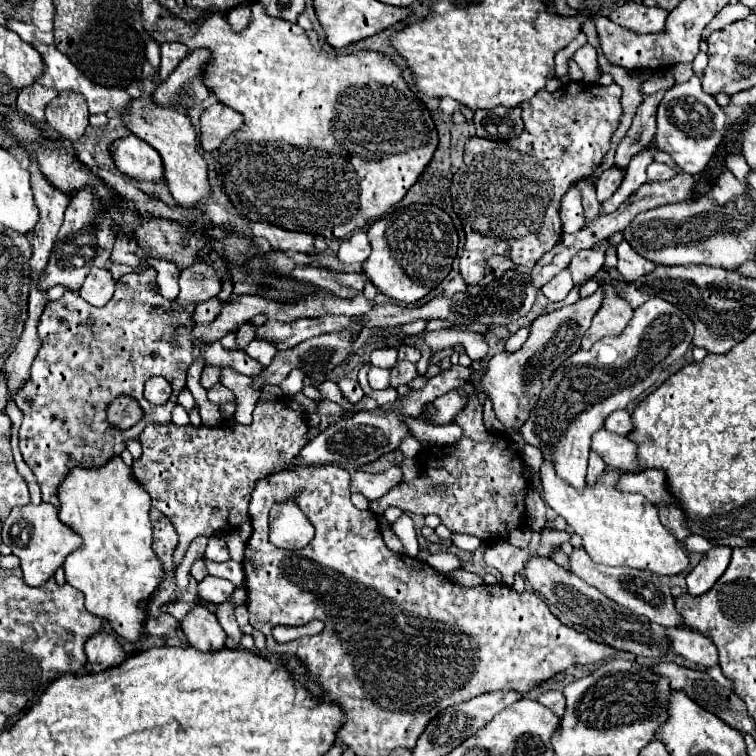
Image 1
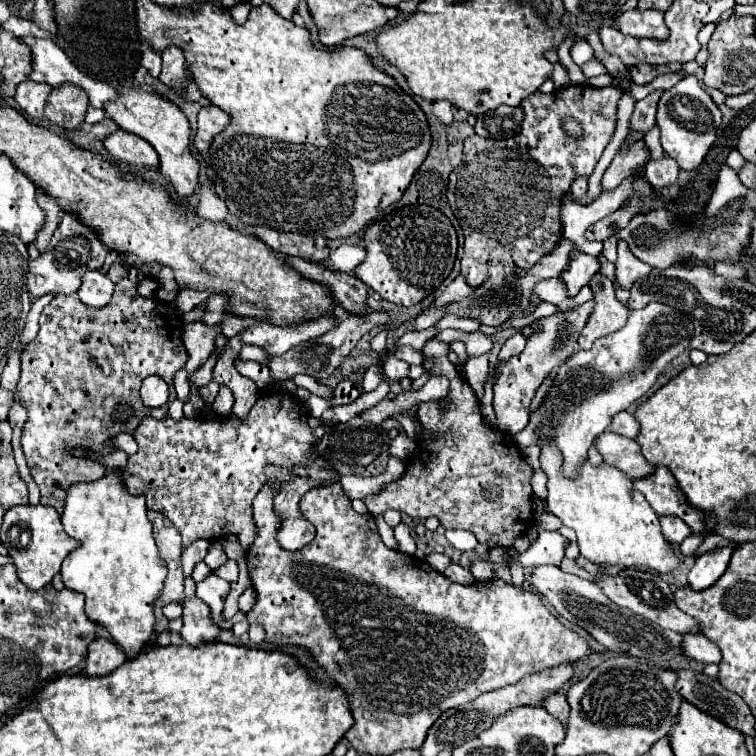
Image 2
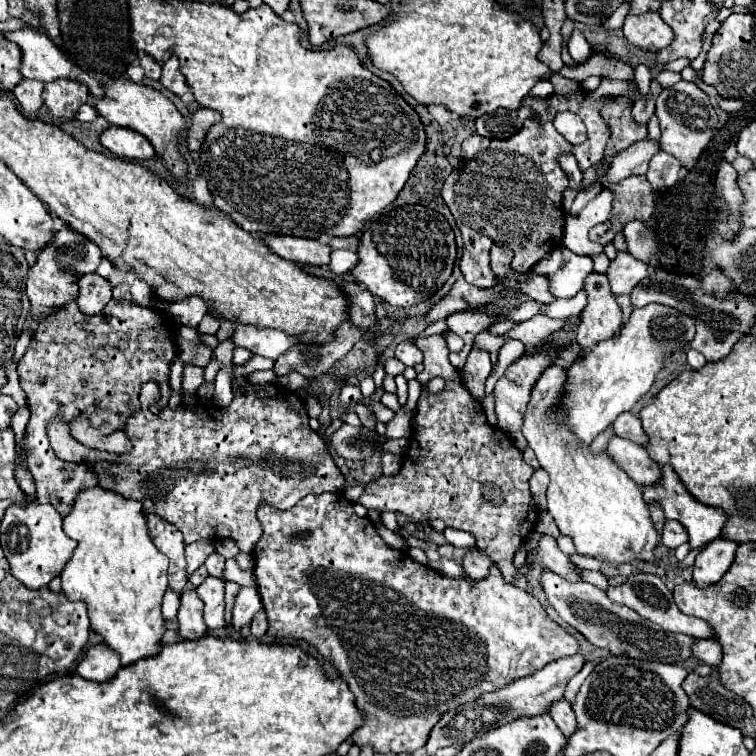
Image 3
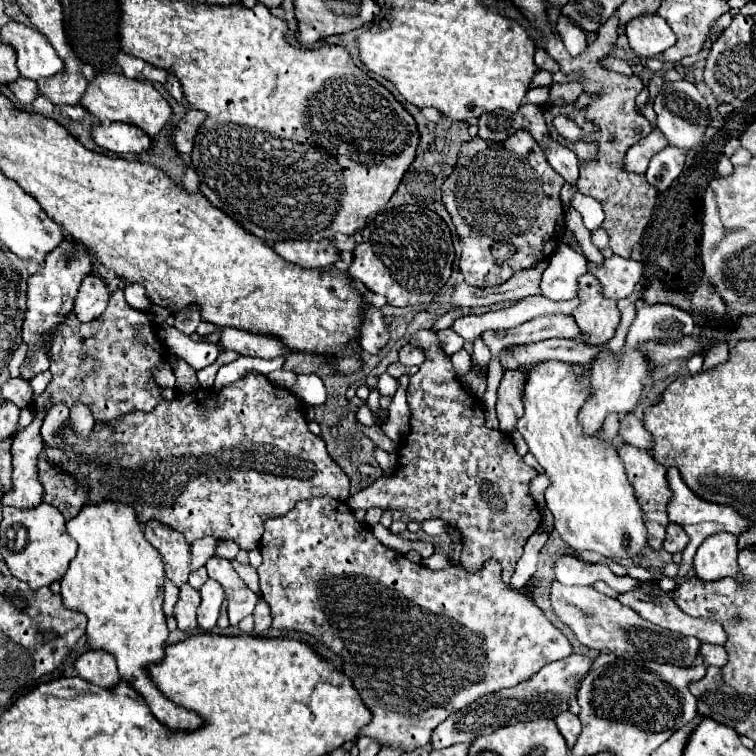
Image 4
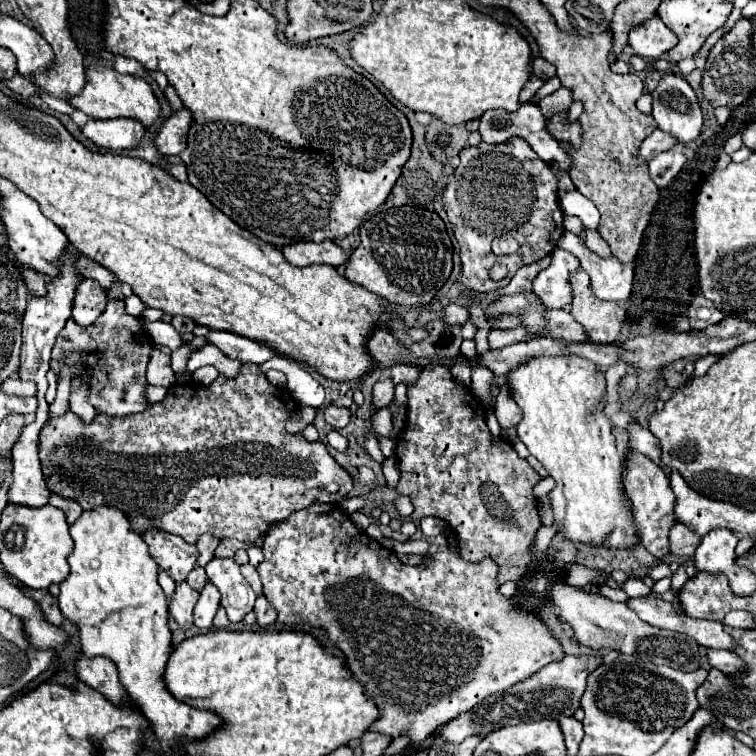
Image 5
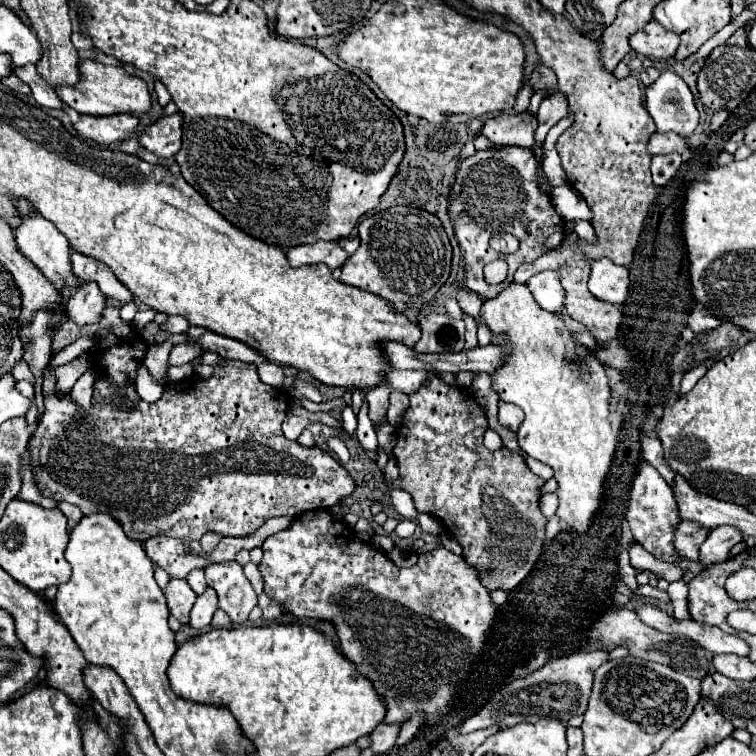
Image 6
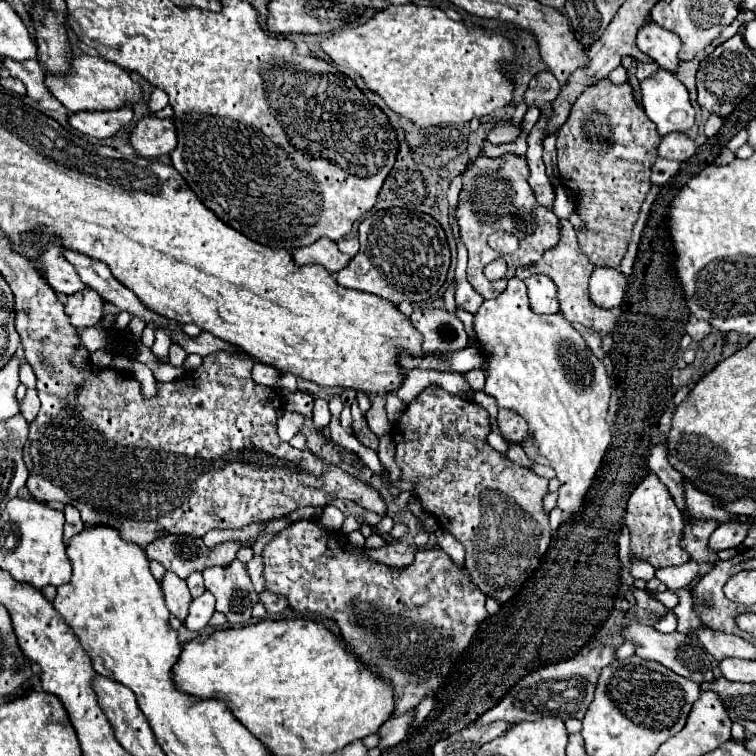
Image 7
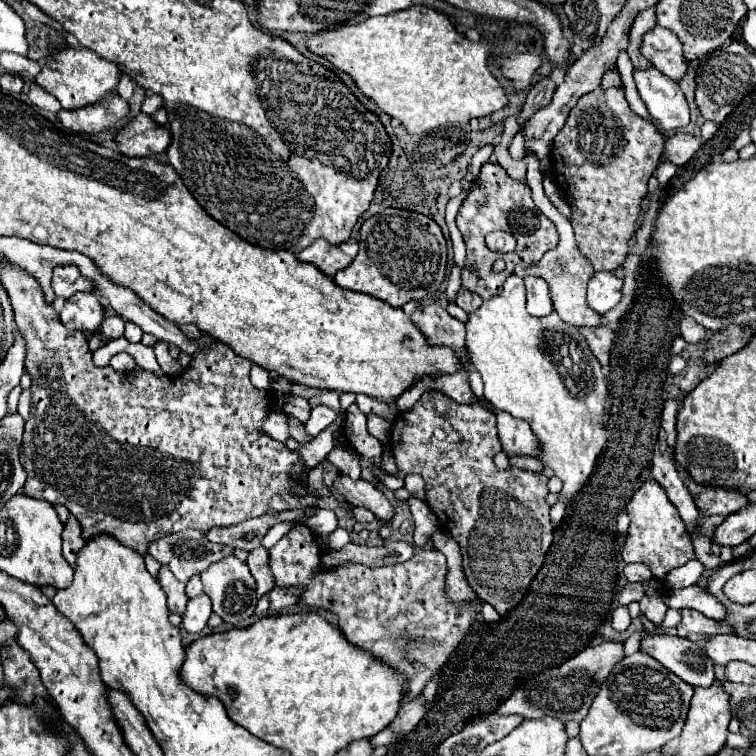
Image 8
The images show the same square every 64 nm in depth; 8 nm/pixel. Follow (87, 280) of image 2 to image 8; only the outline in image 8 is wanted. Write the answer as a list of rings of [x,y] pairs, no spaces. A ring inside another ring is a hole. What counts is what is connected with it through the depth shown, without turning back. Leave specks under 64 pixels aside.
[[[76,292],[68,298],[60,320],[68,330],[82,330],[86,334],[96,332],[104,320],[104,308],[94,292]]]

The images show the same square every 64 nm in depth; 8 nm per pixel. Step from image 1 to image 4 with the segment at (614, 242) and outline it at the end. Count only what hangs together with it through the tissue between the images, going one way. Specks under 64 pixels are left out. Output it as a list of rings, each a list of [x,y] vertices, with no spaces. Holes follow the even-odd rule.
[[[560,244],[552,254],[552,264],[544,270],[540,290],[550,300],[572,300],[578,296],[578,278],[588,272],[588,260],[570,246]]]

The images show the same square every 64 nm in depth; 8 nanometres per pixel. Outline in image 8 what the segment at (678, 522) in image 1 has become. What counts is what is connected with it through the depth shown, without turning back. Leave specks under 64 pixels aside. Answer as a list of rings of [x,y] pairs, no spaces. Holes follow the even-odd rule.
[[[700,516],[696,524],[696,532],[690,534],[692,546],[694,546],[694,556],[700,560],[706,568],[718,568],[722,560],[712,552],[712,534],[714,530],[724,522],[722,516]]]

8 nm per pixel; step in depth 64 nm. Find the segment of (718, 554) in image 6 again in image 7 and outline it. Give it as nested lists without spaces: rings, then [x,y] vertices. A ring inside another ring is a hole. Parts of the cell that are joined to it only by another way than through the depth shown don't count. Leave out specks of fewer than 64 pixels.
[[[730,522],[730,524],[720,524],[712,536],[710,536],[710,542],[708,542],[708,548],[712,552],[722,552],[726,548],[738,548],[744,538],[746,538],[746,532],[748,528],[744,526],[744,522]]]

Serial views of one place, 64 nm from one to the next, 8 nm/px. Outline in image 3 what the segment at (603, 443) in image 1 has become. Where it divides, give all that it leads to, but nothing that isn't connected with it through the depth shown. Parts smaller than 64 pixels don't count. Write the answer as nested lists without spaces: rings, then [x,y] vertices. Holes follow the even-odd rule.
[[[612,436],[606,452],[638,486],[656,484],[660,478],[660,466],[648,458],[644,446],[634,444],[632,440]]]

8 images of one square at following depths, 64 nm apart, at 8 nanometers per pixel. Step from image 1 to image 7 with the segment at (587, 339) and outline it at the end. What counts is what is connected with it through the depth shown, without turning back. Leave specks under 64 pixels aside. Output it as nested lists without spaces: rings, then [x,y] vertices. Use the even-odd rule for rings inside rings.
[[[560,220],[560,241],[556,244],[556,248],[544,252],[544,256],[536,264],[520,266],[516,272],[518,272],[520,280],[526,280],[534,272],[550,276],[558,286],[558,300],[560,300],[560,310],[564,312],[564,318],[568,322],[578,322],[586,328],[592,328],[592,330],[600,332],[602,336],[610,336],[616,326],[616,314],[614,314],[614,310],[606,310],[606,308],[592,304],[592,300],[588,296],[588,278],[590,278],[592,270],[594,270],[594,264],[590,264],[590,260],[578,250],[576,232],[574,232],[572,224],[568,220]]]

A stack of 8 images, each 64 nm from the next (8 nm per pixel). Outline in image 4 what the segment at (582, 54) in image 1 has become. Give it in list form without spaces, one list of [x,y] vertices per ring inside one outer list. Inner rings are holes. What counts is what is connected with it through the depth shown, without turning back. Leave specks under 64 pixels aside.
[[[560,16],[560,20],[558,20],[558,32],[560,32],[560,38],[562,38],[564,46],[568,48],[568,52],[572,56],[578,56],[588,46],[588,40],[586,40],[584,32],[580,28],[576,28],[566,16]]]

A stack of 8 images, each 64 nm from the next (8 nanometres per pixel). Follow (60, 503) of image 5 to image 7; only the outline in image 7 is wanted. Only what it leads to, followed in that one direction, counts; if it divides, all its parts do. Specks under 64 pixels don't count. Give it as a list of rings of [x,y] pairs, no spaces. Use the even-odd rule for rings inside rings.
[[[70,504],[64,506],[64,516],[66,516],[66,526],[64,526],[64,542],[68,544],[68,540],[78,534],[82,530],[82,518],[80,512],[76,512],[76,508],[72,508]]]

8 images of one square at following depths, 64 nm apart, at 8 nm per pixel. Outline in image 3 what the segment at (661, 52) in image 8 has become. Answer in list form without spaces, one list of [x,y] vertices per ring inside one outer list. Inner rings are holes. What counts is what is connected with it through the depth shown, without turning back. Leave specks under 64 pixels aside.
[[[646,12],[638,16],[628,14],[622,32],[628,42],[652,52],[666,48],[674,38],[670,26],[666,26],[666,22],[658,12]]]

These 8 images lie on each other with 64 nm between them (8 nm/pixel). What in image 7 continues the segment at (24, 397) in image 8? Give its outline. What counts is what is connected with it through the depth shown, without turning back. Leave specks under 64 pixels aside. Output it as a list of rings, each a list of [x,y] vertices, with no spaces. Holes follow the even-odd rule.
[[[30,388],[26,398],[22,400],[22,416],[32,424],[32,420],[38,414],[38,408],[40,408],[40,400],[38,400],[38,394],[36,394],[36,388]]]

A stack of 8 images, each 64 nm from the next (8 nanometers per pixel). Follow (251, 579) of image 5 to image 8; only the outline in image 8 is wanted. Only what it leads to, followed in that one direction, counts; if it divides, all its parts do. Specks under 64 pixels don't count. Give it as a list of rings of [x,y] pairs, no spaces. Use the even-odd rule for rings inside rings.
[[[262,546],[252,550],[246,564],[248,564],[248,568],[256,580],[258,596],[264,596],[266,592],[270,592],[274,588],[274,578],[272,578],[272,572],[268,568],[268,550]]]

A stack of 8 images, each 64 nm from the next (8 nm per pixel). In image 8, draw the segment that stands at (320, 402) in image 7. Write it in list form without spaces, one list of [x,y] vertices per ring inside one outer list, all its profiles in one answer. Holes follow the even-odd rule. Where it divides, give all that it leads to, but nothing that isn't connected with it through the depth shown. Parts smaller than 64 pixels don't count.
[[[320,404],[320,406],[312,408],[312,416],[310,416],[310,420],[306,422],[306,430],[308,430],[312,436],[316,436],[316,434],[322,432],[326,426],[330,426],[330,424],[336,420],[336,416],[338,416],[338,412],[334,412],[332,408]]]

